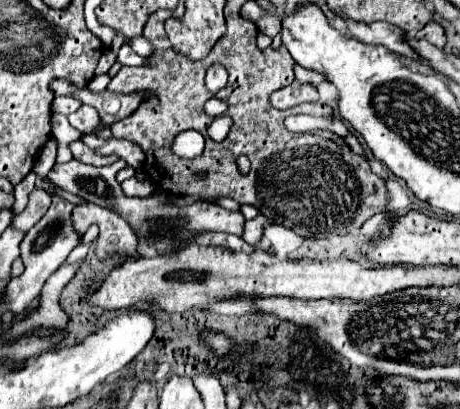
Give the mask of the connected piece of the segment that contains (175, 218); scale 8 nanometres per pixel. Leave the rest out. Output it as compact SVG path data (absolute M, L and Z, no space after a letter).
M71 160L65 164L55 164L49 172L49 180L61 190L67 190L67 192L77 194L93 204L99 204L103 208L117 212L123 220L127 220L131 230L139 238L145 238L145 242L149 246L153 246L159 254L175 252L175 250L179 250L179 246L185 248L189 238L195 238L203 232L227 232L227 234L243 236L245 218L241 212L229 212L229 210L225 210L217 204L209 204L209 202L193 202L189 206L179 206L165 194L149 194L147 198L127 196L115 178L117 172L119 172L119 162L115 162L111 166L95 168L95 166L87 166L79 160Z

